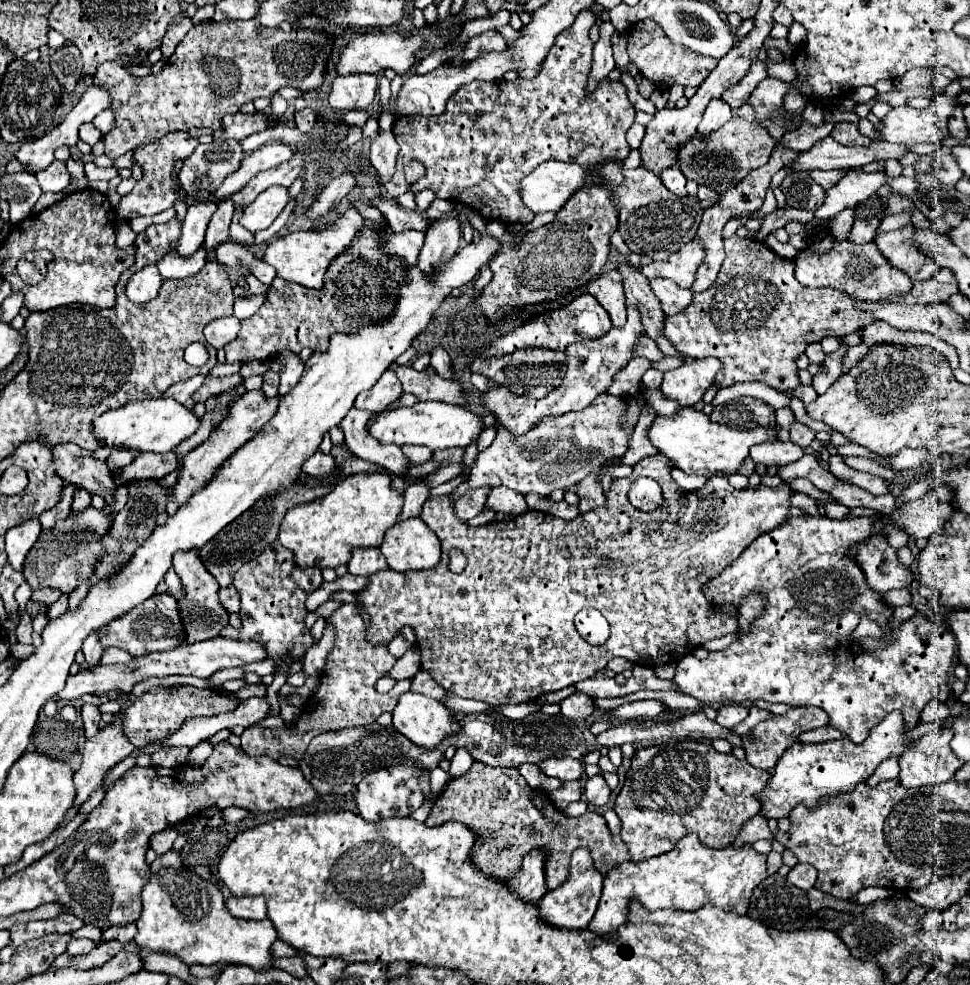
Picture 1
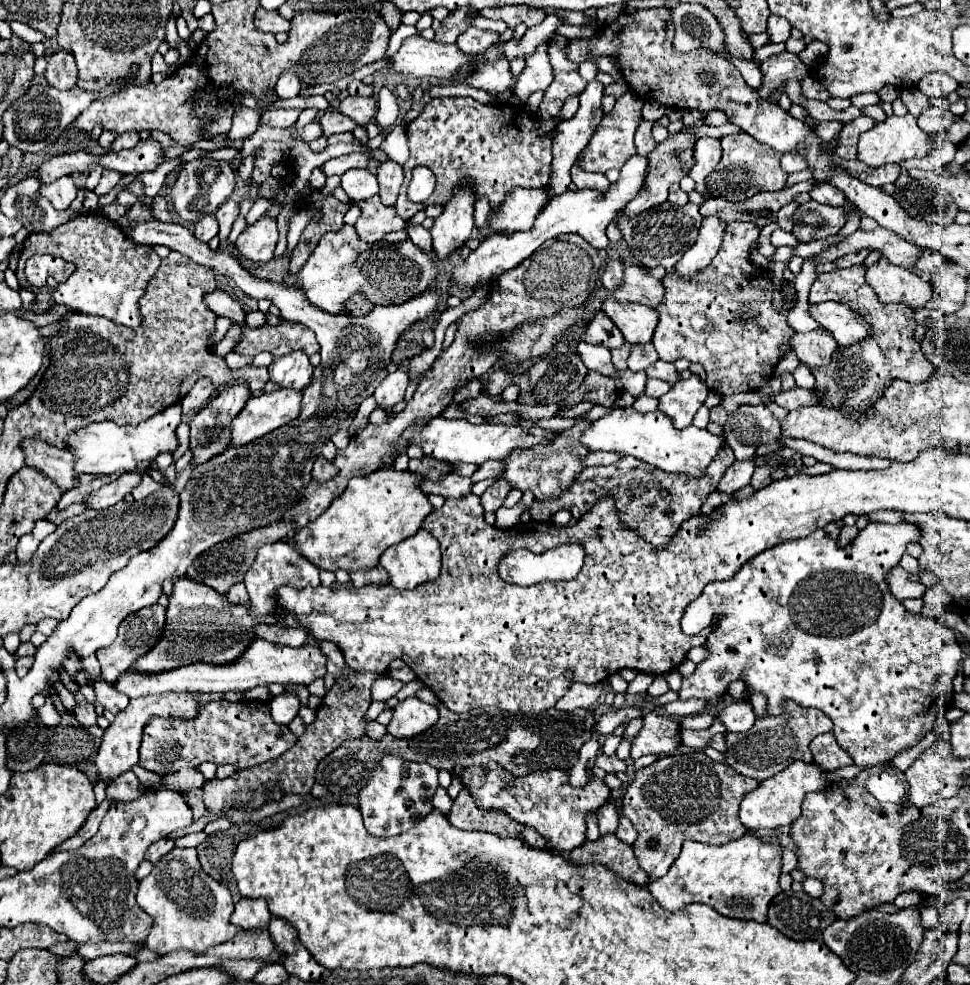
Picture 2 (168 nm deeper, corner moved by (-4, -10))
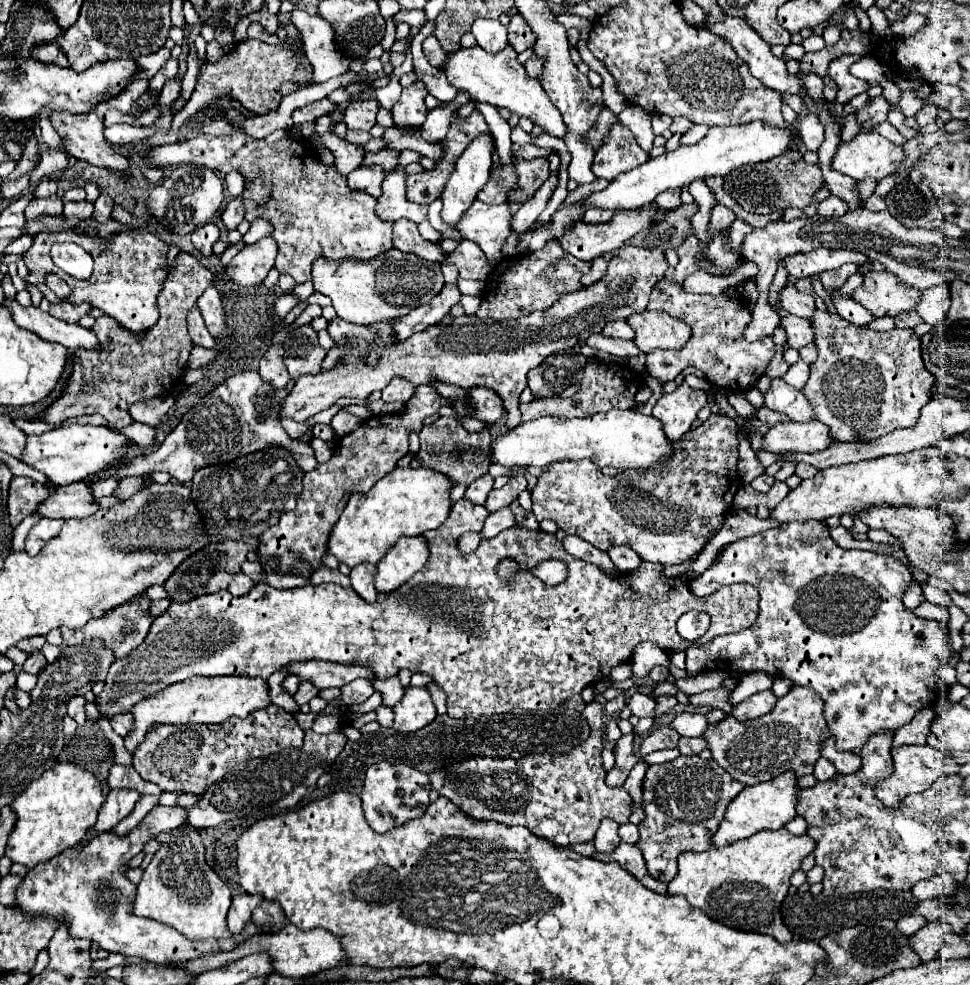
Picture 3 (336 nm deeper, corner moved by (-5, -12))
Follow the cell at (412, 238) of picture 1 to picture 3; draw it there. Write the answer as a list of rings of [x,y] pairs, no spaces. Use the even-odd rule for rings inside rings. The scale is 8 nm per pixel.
[[[396,248],[382,252],[372,260],[326,260],[314,262],[314,290],[330,296],[336,314],[344,322],[372,326],[376,322],[394,320],[410,310],[428,304],[444,286],[444,276],[436,262],[428,262],[416,254],[406,254]]]

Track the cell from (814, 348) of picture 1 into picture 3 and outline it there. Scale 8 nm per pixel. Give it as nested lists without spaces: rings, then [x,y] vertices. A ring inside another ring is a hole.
[[[784,316],[784,318],[780,318],[780,326],[786,332],[790,348],[800,350],[802,346],[806,346],[806,344],[810,344],[814,340],[814,332],[812,332],[810,320],[806,320],[806,318]]]

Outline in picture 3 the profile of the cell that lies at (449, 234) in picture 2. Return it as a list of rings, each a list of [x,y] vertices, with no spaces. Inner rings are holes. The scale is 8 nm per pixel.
[[[484,132],[482,136],[478,136],[456,160],[454,164],[454,172],[450,174],[444,192],[442,192],[442,220],[450,226],[456,226],[458,220],[462,218],[462,214],[470,208],[470,204],[476,200],[476,194],[484,188],[484,184],[490,178],[490,168],[492,168],[492,150],[494,150],[494,138],[490,132]]]

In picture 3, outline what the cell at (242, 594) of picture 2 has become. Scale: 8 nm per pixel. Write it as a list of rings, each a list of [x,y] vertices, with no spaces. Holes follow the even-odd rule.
[[[236,574],[234,576],[234,580],[232,580],[232,584],[228,586],[228,592],[232,594],[232,596],[244,596],[246,592],[250,592],[250,588],[254,586],[254,582],[246,576],[246,574]]]

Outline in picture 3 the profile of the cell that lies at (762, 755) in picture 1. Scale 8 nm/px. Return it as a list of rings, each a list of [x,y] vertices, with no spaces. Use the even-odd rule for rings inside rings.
[[[792,686],[786,696],[778,698],[774,710],[760,718],[740,722],[734,716],[726,716],[716,724],[708,724],[702,732],[718,766],[746,786],[772,780],[786,770],[796,776],[812,774],[820,758],[820,744],[830,736],[832,732],[822,716],[822,698],[806,686]]]

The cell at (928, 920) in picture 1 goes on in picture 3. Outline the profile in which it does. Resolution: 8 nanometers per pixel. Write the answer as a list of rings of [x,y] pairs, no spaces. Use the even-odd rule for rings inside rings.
[[[908,914],[908,916],[904,916],[904,918],[900,918],[900,920],[896,922],[896,928],[898,928],[904,936],[912,936],[912,932],[916,932],[916,930],[922,928],[922,926],[926,926],[926,920],[924,920],[922,916],[918,916],[918,914]]]

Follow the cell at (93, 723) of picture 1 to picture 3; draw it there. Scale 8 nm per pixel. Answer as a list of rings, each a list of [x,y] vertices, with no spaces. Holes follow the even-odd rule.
[[[74,696],[74,698],[68,702],[68,716],[70,716],[70,718],[74,718],[80,726],[84,726],[84,722],[86,722],[84,704],[86,704],[84,696]]]

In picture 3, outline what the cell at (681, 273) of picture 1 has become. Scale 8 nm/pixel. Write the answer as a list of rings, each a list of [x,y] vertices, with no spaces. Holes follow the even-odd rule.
[[[716,202],[716,206],[712,208],[712,218],[710,218],[710,230],[712,232],[720,232],[722,228],[728,228],[732,222],[736,220],[734,212],[728,210],[726,206],[722,206],[720,202]]]

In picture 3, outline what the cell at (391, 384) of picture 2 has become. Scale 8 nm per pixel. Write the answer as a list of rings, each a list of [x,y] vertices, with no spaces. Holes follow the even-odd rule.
[[[392,378],[392,382],[382,390],[384,402],[408,402],[414,396],[416,388],[402,378]]]

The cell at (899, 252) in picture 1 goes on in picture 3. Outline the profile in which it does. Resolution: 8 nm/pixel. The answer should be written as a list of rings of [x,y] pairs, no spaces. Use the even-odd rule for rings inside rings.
[[[870,270],[864,274],[864,282],[854,290],[852,300],[862,304],[872,316],[896,316],[900,312],[914,310],[920,302],[920,290],[910,288],[890,272]]]

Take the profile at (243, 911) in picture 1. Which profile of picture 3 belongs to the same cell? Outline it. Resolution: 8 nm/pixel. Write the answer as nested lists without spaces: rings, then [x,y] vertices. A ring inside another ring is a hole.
[[[240,894],[240,896],[234,896],[232,898],[232,906],[228,910],[228,930],[232,934],[238,934],[242,932],[242,928],[246,926],[246,922],[250,922],[250,916],[252,916],[252,910],[262,902],[262,896],[258,894]]]

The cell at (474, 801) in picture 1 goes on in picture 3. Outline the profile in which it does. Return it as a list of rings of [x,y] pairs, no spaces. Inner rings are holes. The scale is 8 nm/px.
[[[622,842],[612,854],[600,854],[596,852],[594,854],[596,860],[602,860],[602,862],[618,862],[622,868],[626,868],[626,872],[630,872],[642,886],[646,886],[648,890],[654,890],[658,894],[666,894],[666,884],[664,882],[658,882],[654,880],[648,870],[646,870],[646,864],[644,864],[644,858],[642,858],[642,852],[636,844],[626,844]]]

